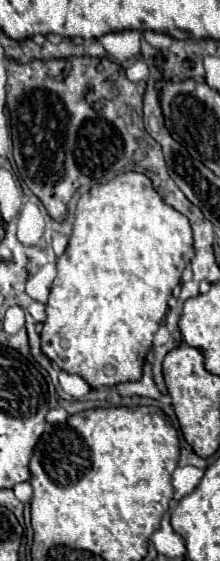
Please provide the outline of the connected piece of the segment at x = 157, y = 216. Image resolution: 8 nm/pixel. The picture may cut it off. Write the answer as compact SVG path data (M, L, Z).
M125 172L125 174L115 176L113 180L109 180L103 186L91 188L77 202L73 234L69 238L69 246L67 246L65 254L61 258L57 258L57 276L53 280L49 302L47 302L47 320L43 322L43 330L41 330L41 350L61 370L65 370L69 374L83 376L91 384L91 388L101 388L101 386L109 386L109 384L115 386L119 382L139 380L141 378L141 370L143 370L143 362L145 362L145 354L149 352L149 348L153 344L153 336L159 330L159 326L163 322L163 316L167 312L167 300L171 298L173 288L181 283L182 272L185 270L185 266L189 264L189 260L193 258L193 254L195 254L195 248L193 248L193 232L191 232L189 220L181 212L177 212L173 206L167 206L163 202L163 198L155 192L151 180L145 174Z

